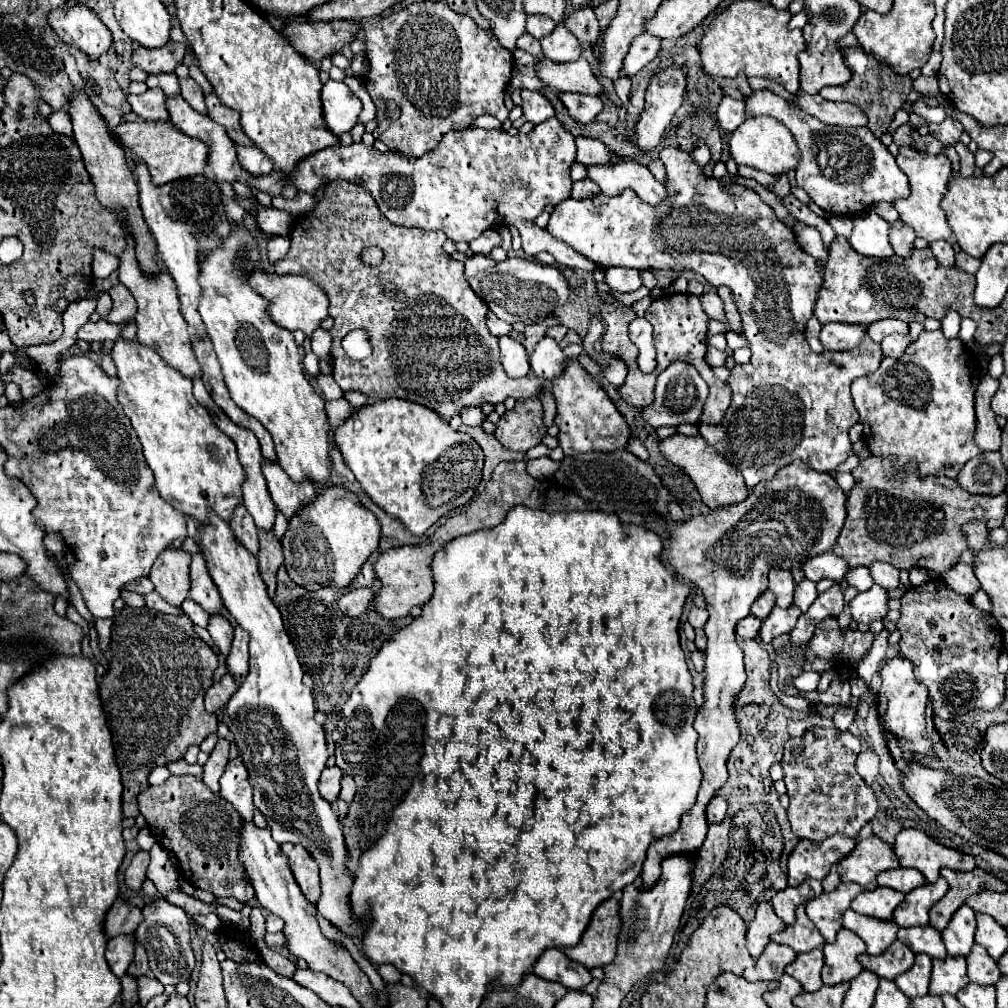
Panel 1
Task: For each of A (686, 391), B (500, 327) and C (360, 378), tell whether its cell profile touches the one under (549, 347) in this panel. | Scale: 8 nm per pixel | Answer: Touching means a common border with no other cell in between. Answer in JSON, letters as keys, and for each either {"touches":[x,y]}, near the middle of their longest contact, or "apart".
{"A":"apart","B":"apart","C":{"touches":[540,378]}}

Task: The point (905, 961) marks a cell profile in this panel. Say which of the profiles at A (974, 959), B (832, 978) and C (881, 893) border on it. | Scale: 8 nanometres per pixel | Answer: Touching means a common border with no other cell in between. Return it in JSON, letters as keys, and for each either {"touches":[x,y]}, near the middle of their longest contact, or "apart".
{"A":"apart","B":{"touches":[859,961]},"C":"apart"}

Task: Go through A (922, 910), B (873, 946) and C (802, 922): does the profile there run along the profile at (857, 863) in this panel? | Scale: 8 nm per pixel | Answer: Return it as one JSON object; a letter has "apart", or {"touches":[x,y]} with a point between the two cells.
{"A":"apart","B":"apart","C":"apart"}

